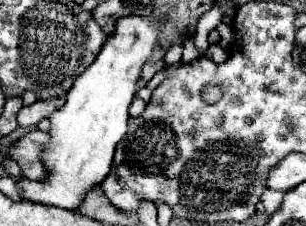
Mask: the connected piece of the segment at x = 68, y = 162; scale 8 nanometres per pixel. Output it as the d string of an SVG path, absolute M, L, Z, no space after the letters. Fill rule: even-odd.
M124 16L116 20L112 34L108 36L94 64L86 68L80 78L76 78L66 94L66 104L50 116L52 126L48 134L52 138L40 154L48 170L48 180L20 180L24 200L76 210L86 192L108 176L114 148L126 134L128 108L138 92L142 68L152 56L158 36L160 30L152 18Z

